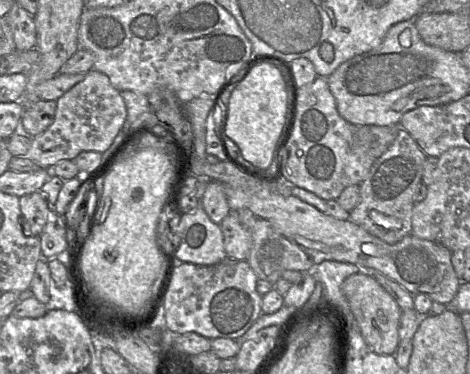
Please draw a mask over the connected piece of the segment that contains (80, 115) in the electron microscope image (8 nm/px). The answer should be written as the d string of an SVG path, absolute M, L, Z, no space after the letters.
M93 69L56 102L53 123L42 134L32 138L24 156L50 172L59 161L73 160L81 152L105 152L126 122L127 111L121 92L112 86L107 75Z

